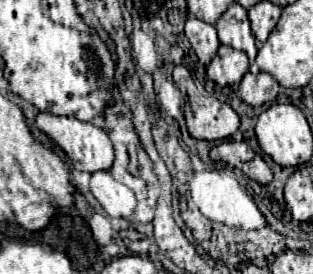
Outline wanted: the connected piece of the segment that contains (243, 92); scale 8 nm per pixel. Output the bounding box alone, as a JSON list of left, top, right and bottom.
[237,72,281,106]

